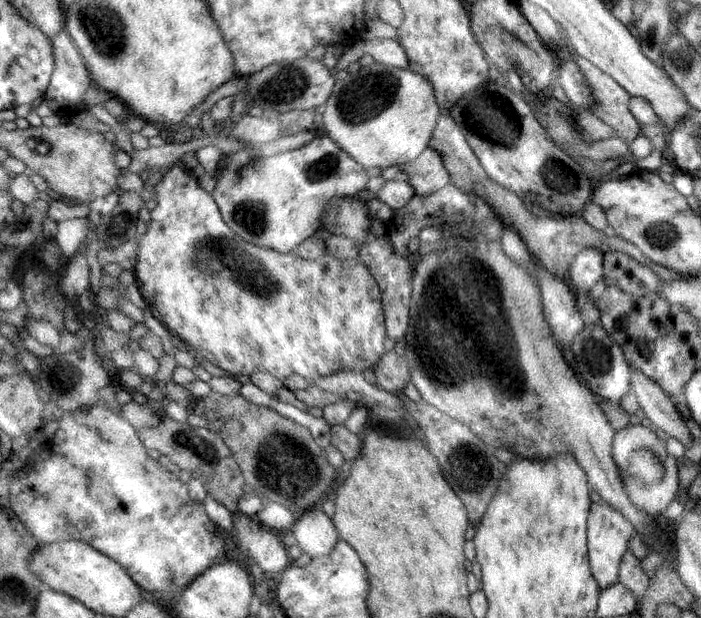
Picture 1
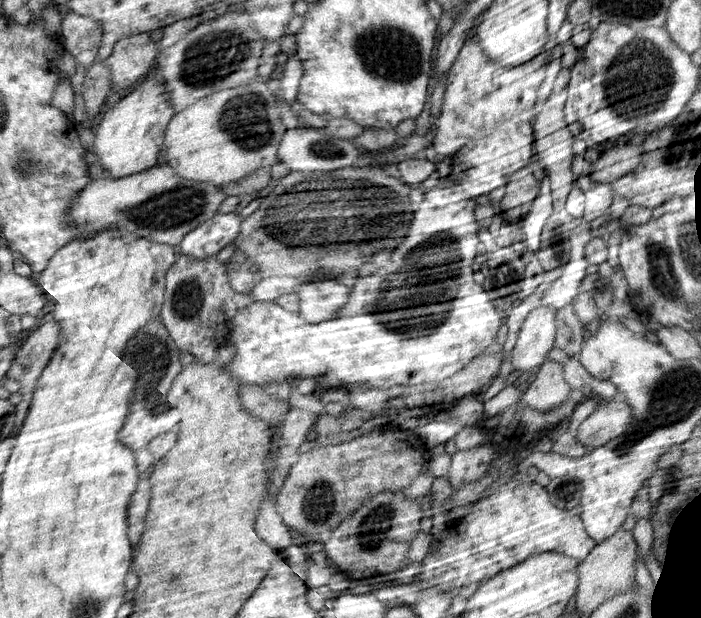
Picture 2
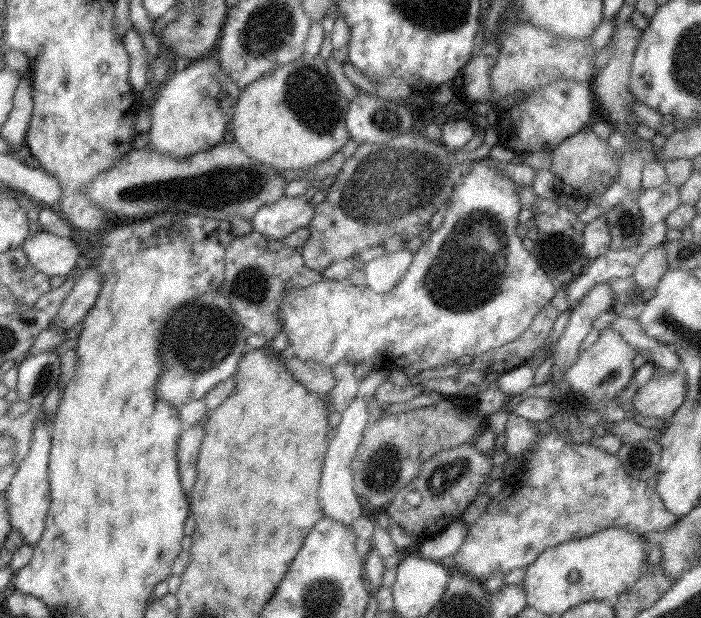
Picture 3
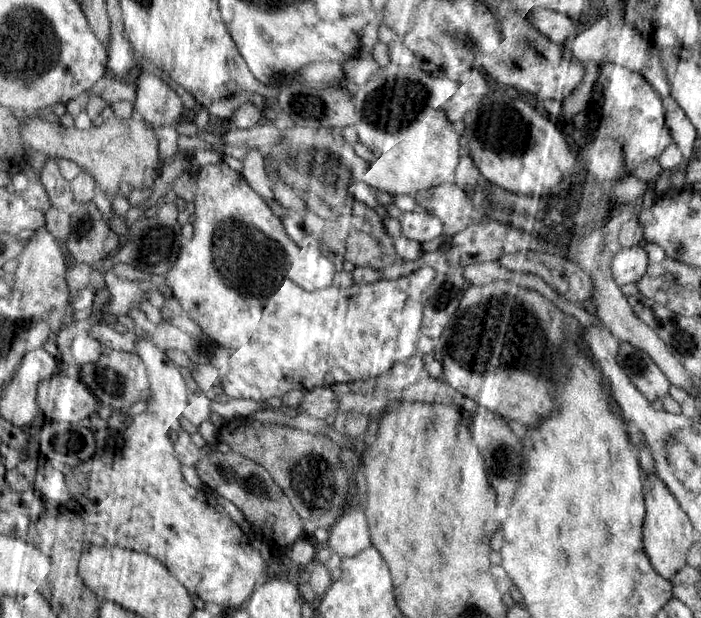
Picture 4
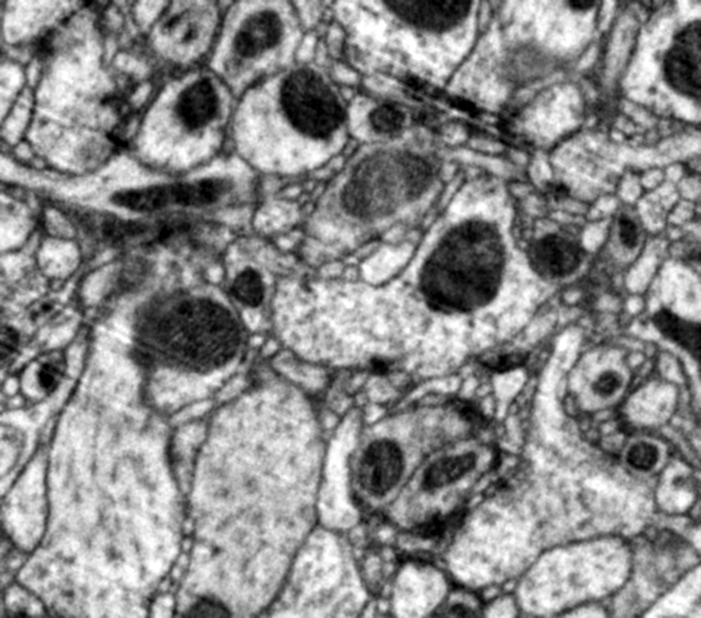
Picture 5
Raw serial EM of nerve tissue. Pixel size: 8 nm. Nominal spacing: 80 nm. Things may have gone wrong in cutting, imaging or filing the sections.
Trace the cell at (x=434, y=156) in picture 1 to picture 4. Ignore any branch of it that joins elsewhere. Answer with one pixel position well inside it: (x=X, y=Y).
(x=448, y=202)

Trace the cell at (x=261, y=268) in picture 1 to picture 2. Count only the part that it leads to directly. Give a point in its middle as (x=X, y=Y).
(x=425, y=318)

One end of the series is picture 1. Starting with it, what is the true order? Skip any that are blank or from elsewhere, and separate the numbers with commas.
1, 4, 5, 3, 2

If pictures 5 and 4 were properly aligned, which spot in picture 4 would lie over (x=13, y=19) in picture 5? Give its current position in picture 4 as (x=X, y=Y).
(x=685, y=26)

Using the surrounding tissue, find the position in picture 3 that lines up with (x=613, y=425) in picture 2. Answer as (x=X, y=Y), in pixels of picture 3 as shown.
(x=677, y=389)

